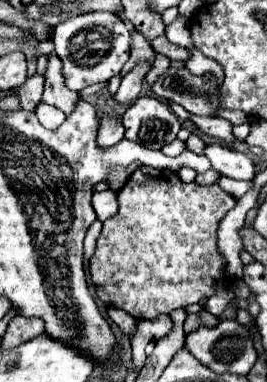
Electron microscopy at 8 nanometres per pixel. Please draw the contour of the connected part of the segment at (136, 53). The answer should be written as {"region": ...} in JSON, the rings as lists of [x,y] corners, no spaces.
{"region":[[[133,33],[133,39],[131,39],[131,59],[125,63],[125,67],[121,69],[121,75],[125,75],[133,65],[135,65],[135,61],[137,59],[145,59],[145,57],[153,57],[155,53],[153,53],[153,49],[151,49],[151,45],[145,41],[145,37],[141,35],[141,33]]]}

